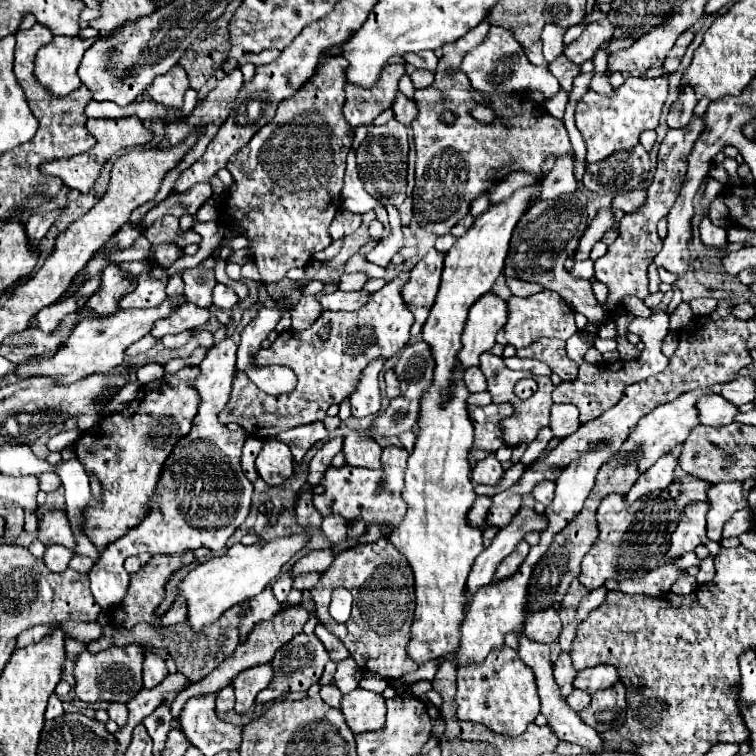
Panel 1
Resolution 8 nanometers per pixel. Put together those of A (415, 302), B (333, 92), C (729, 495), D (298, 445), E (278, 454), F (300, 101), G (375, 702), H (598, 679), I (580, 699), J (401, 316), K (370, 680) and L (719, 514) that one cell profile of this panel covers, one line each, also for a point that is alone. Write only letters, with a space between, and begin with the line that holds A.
A
B F
C L
D
E
G
H
I
J
K

